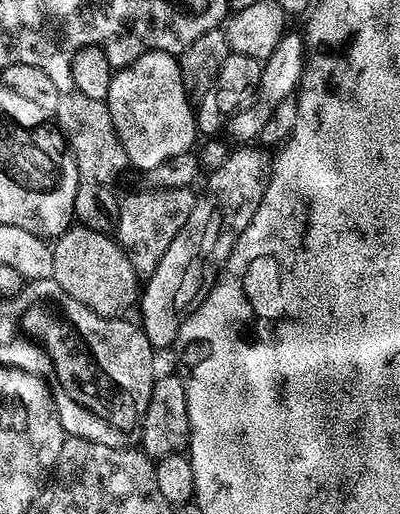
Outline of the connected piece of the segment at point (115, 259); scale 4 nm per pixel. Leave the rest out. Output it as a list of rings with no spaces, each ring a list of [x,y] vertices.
[[[71,226],[53,244],[53,280],[87,310],[100,316],[120,317],[139,300],[139,277],[127,254],[108,232]]]

